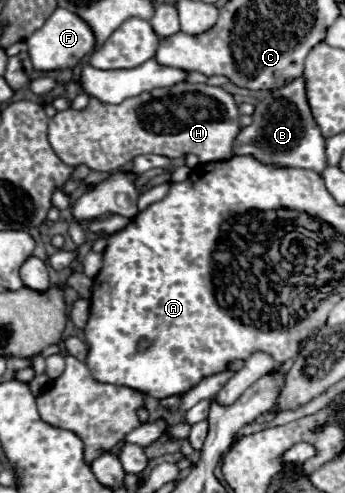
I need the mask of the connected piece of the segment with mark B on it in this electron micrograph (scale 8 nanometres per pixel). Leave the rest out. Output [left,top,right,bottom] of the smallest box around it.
[233,78,327,174]

